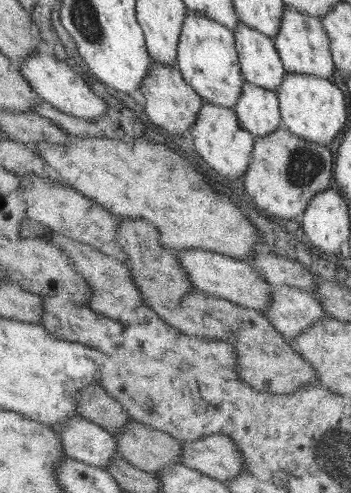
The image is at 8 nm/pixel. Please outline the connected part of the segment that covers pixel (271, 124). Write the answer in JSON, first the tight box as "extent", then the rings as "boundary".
{"extent":[234,82,282,138],"boundary":[[[248,82],[234,107],[245,130],[256,138],[271,135],[282,126],[278,93]]]}

